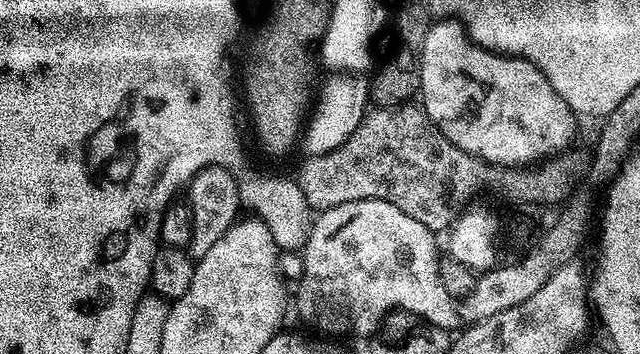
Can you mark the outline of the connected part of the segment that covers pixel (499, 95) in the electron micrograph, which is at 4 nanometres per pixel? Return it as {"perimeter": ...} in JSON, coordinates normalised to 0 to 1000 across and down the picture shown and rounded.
{"perimeter":[[[709,56],[675,62],[655,136],[655,254],[658,299],[703,404],[758,460],[794,477],[817,477],[880,432],[898,393],[898,316],[877,285],[848,206],[827,172],[777,155],[747,133]]]}

